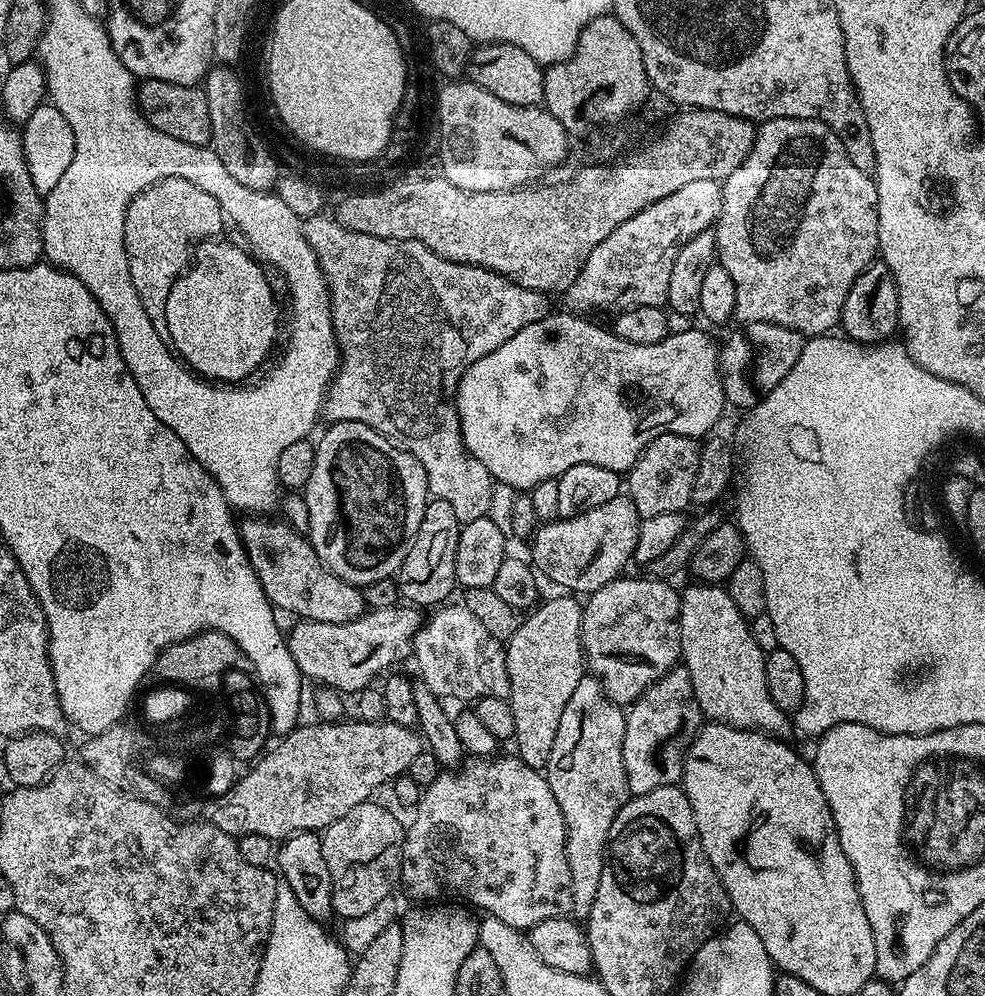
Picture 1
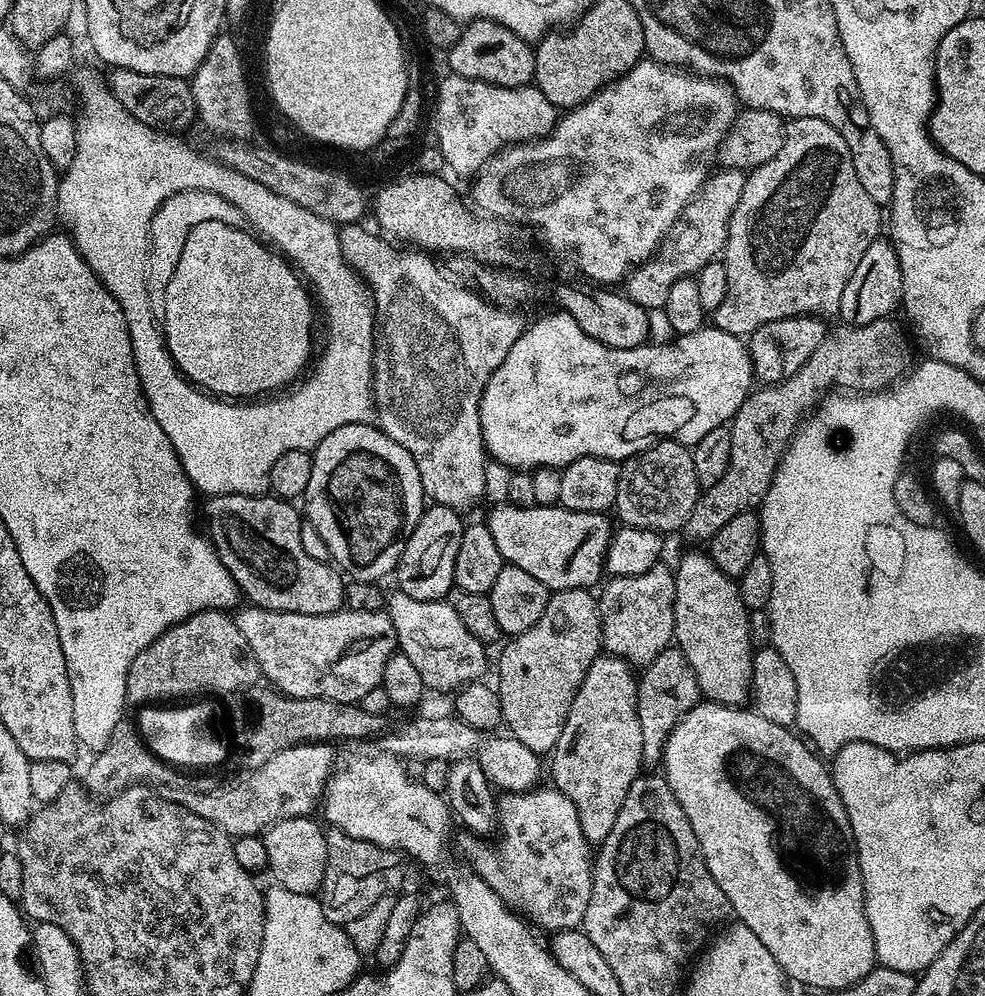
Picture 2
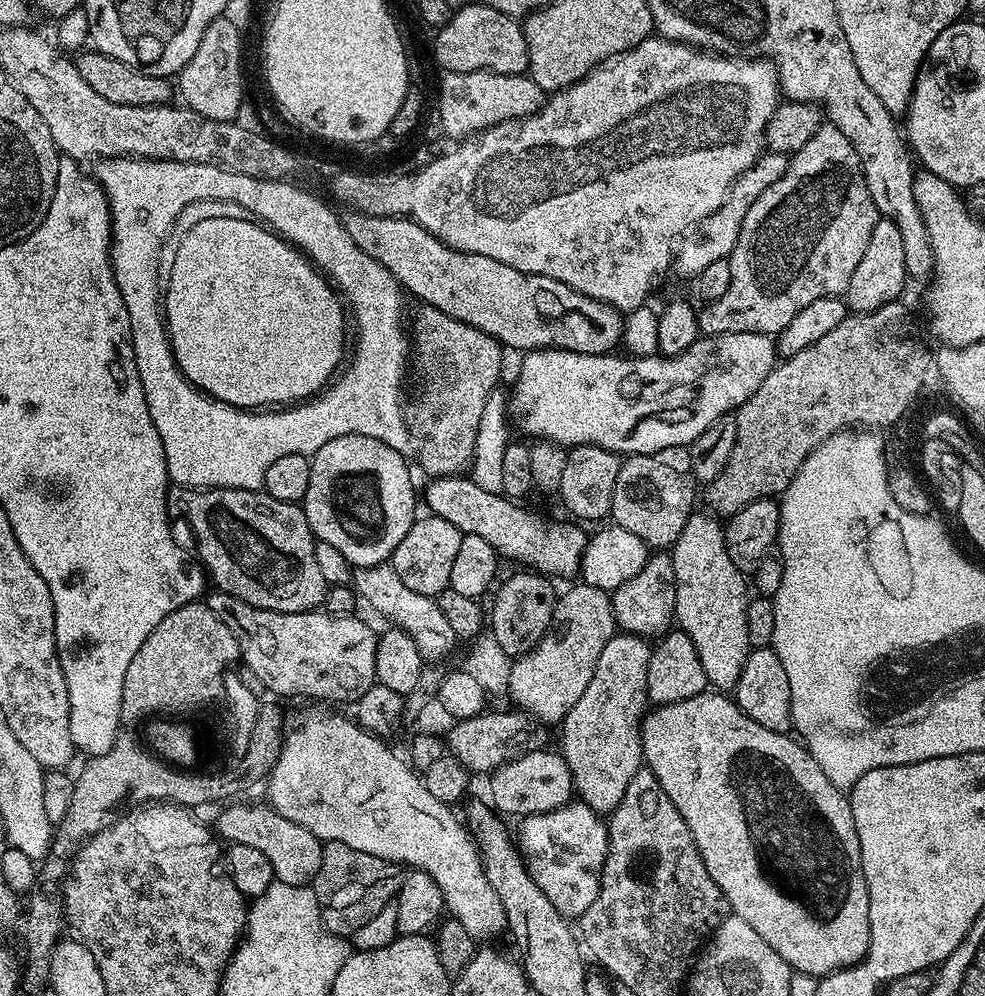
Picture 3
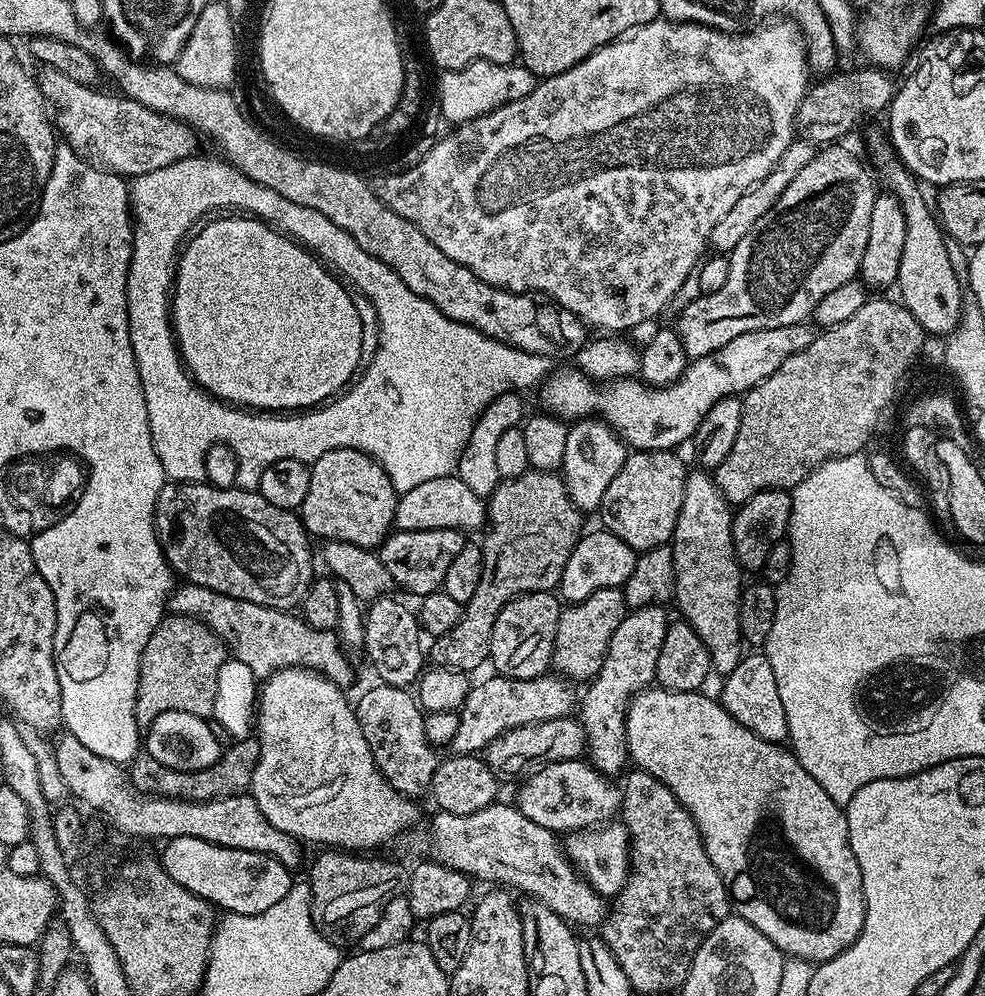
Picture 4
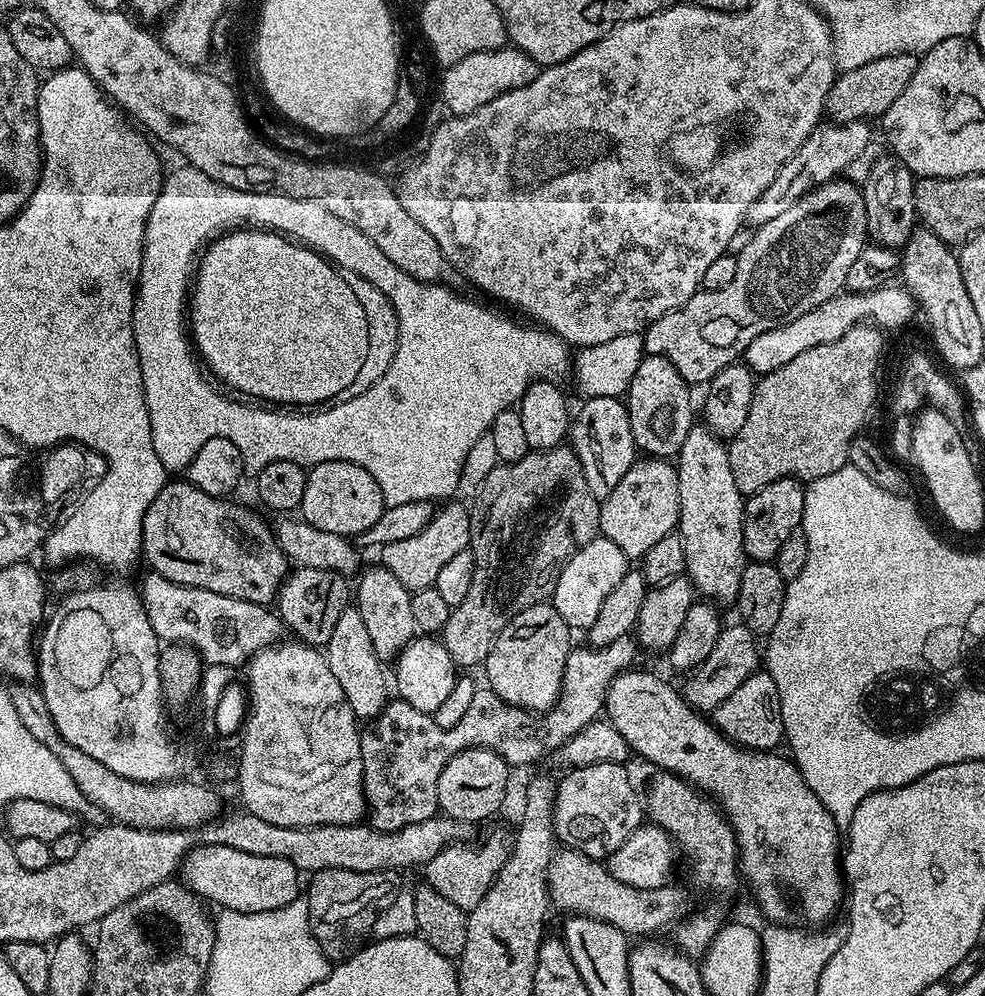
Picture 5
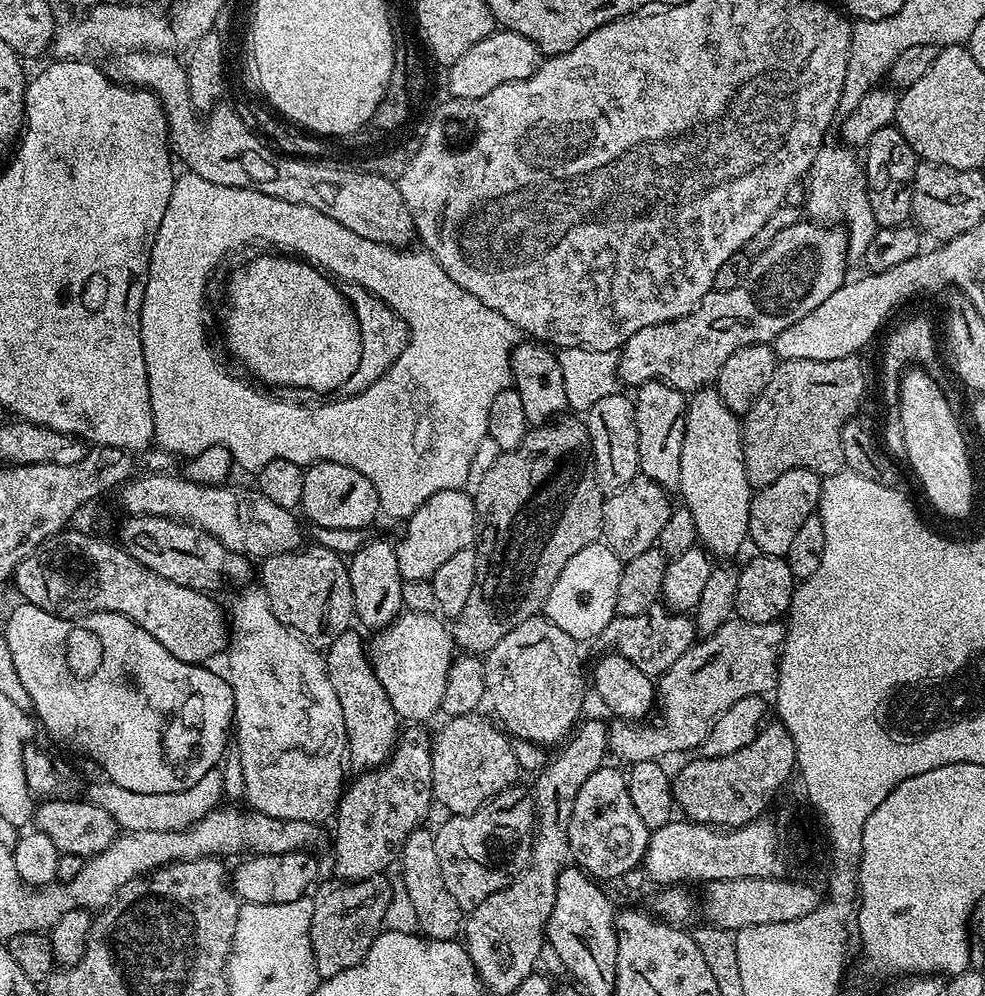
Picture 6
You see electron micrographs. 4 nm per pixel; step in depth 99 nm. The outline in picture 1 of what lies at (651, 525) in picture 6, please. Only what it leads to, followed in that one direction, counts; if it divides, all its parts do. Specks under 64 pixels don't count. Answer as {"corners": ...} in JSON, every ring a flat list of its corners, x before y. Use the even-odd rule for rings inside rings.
{"corners":[[658,434,654,442,646,446,646,450,634,462,634,466,626,473,626,495,634,502,641,518,654,518,654,514,683,513,684,507,692,504,694,490,694,474,698,474,698,454,700,444,693,437,682,434]]}

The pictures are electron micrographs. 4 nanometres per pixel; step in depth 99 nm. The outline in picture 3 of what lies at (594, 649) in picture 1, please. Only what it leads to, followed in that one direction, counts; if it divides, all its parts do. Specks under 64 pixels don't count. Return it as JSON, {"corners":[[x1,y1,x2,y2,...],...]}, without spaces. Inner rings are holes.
{"corners":[[664,550,653,551,646,566,642,566,642,570,638,570,638,574,630,578,630,582,622,582,622,586,611,593,611,598,612,613,621,633,645,638,663,636,673,627,676,615,676,579,671,555]]}

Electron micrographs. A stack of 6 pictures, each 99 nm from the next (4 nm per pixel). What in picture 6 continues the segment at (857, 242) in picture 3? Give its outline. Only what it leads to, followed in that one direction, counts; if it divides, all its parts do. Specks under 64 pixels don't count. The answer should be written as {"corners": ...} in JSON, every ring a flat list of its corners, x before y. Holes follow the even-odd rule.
{"corners":[[820,222,807,223,786,225,765,246,764,253,753,259,750,274,746,274,742,286,734,286,734,290,729,292,707,292,690,314,670,322,646,326,638,330,638,334,633,334,618,350,619,379,631,386,660,380,679,392,695,394,715,381,726,358,730,358,734,350,751,344,772,344,776,336,786,330,786,326,794,326,794,322,798,322,798,318,806,318,814,306,822,306,822,302,826,302,826,298,830,298,830,294,846,282,844,271,850,263,848,233]]}

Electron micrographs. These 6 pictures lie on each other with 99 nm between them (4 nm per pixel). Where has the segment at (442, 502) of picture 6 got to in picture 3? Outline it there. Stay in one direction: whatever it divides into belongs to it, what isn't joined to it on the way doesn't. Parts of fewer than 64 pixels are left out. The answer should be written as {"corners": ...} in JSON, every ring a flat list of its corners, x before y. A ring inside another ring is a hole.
{"corners":[[421,515,413,520,406,538,402,538,402,542,398,542,398,546,392,551,391,566,398,578,402,578,402,582,406,582,410,590,414,590,414,594,439,597,448,587,450,569,454,567,454,558,458,555,458,546,462,546,463,537,464,533,458,530,458,526,446,522,446,518]]}

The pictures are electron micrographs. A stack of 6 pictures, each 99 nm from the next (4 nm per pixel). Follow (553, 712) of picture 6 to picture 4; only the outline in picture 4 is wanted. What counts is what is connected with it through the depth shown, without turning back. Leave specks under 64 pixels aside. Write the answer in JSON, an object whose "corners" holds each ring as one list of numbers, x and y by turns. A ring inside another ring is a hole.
{"corners":[[524,592,512,599,494,622,488,651,490,664,496,667,493,669,515,680,533,680,535,676,545,675,552,664,561,611,561,601,552,592]]}

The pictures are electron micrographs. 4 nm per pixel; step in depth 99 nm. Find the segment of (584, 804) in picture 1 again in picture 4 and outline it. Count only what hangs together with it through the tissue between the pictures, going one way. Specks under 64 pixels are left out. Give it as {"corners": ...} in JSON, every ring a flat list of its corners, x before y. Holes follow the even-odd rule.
{"corners":[[647,604,644,608,634,608,625,614,622,622,618,622,618,630,614,630,614,634,610,638,606,658,602,662,602,670,598,670,598,674,592,677,587,685,588,693,585,696,583,693,582,703,578,708,578,719,584,728,586,756,592,767,597,768,605,776,615,777,616,772,623,773,629,767,626,712,632,697,636,693,644,691,655,681,658,654,662,651,662,642,666,639,666,630,670,623,670,615,668,616,668,612,664,608,667,607,660,604]]}

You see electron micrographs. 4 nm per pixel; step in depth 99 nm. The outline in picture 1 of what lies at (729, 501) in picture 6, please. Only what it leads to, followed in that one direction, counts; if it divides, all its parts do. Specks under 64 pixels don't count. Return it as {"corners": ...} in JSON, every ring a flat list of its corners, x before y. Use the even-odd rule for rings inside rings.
{"corners":[[692,582,688,589,680,592,680,655,683,667,688,669,688,677,694,686,701,713,709,721,729,724,735,728,745,728,751,732,765,732,767,736,788,738,793,735,794,724,789,713,783,712,766,686,765,652,754,642,749,617,744,616,734,606,727,587,718,584]]}

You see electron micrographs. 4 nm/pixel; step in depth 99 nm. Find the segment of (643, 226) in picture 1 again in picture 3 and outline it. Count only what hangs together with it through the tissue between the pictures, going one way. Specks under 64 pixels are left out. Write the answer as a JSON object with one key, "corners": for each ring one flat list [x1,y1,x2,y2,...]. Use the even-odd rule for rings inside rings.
{"corners":[[768,150,761,154,757,158,756,164,747,168,732,183,732,189,729,190,728,197,724,199,722,207,711,212,705,220,700,221,679,241,674,252,674,272,680,276,695,278,713,262,727,260,738,242,738,234,742,230,742,218,746,218,746,210,750,210,750,206,754,204,758,194,762,194,762,190,766,190,766,186,770,186,778,178,782,178,782,174,786,172,788,161,789,157,783,152]]}

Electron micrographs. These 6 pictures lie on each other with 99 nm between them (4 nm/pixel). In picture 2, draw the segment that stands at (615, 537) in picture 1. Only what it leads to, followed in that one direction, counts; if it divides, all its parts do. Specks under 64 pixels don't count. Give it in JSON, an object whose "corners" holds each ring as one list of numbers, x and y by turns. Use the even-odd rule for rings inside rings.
{"corners":[[506,503,487,510,486,523,505,564,513,564,518,566,518,570,526,570,526,574,538,578,538,582,542,582,542,586,552,592,575,588,592,590,601,583,600,576,605,575,606,550,614,531,613,521,608,521,609,517,605,513,579,512,554,504,519,508]]}

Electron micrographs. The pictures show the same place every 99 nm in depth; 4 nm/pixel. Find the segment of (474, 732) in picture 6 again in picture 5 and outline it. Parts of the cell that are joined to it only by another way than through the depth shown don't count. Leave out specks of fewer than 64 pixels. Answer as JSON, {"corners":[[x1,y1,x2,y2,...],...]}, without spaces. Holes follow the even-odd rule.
{"corners":[[467,748,454,754,454,758,446,762,442,778,438,778,439,811,448,819,469,826,475,826,479,820,490,819,504,804,504,795,508,792,508,772,510,765,493,748]]}

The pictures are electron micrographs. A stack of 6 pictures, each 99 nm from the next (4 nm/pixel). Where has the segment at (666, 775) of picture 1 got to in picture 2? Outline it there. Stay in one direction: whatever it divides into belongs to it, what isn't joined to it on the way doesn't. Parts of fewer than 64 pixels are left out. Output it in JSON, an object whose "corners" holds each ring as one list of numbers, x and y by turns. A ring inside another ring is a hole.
{"corners":[[669,646,654,658,654,662,643,665,636,682,636,709,642,726,642,760,645,765,659,765,663,761,664,739,669,730,701,700,698,678,694,678,694,670,680,648]]}

